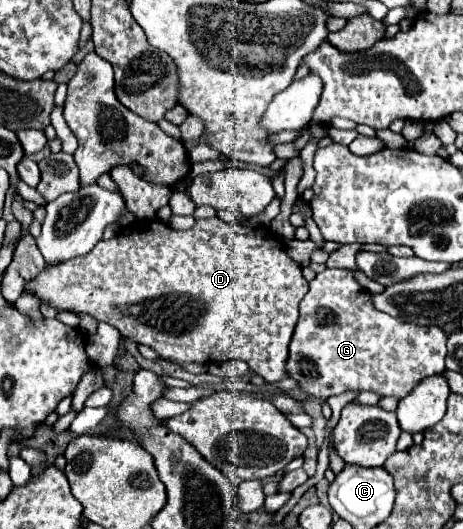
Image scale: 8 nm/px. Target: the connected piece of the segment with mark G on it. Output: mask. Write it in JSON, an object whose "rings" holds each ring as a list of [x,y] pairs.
{"rings":[[[326,268],[310,282],[310,290],[300,302],[300,320],[290,342],[290,356],[286,366],[292,378],[300,382],[300,388],[314,394],[316,398],[330,398],[346,390],[376,390],[382,396],[404,398],[424,378],[446,370],[444,356],[446,334],[442,328],[408,324],[374,310],[370,304],[370,292],[354,280],[352,272]]]}

